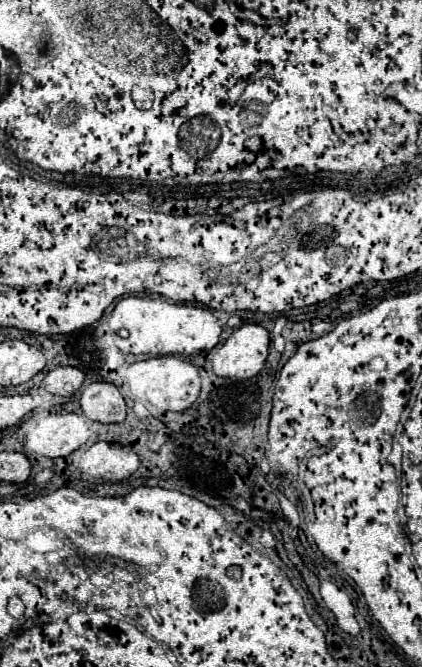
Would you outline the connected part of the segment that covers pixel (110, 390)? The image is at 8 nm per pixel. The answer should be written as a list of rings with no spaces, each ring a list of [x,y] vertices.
[[[106,381],[90,383],[80,395],[80,405],[90,419],[102,423],[122,423],[128,413],[126,401],[118,387]]]

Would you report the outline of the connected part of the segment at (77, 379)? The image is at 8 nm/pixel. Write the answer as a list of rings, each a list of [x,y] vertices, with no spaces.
[[[56,367],[44,377],[46,391],[62,397],[74,395],[84,381],[84,373],[78,367]]]

